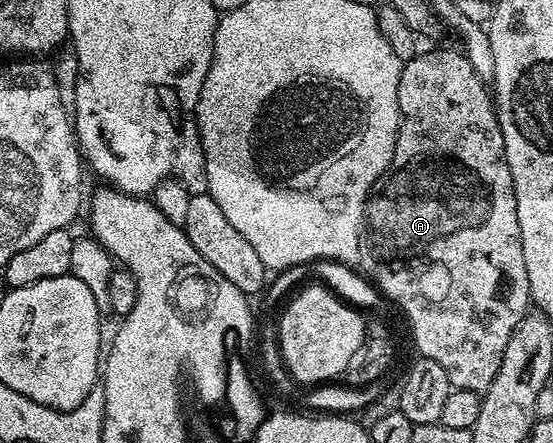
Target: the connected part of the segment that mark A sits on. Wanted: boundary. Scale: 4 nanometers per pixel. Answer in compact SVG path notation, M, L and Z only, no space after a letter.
M456 48L456 50L430 50L427 54L425 54L425 52L419 52L414 55L412 60L403 62L402 71L400 72L400 88L398 89L398 107L400 108L400 120L398 121L398 135L396 136L394 159L390 161L390 169L375 182L372 189L370 189L369 196L366 197L366 212L362 215L360 256L358 257L357 265L360 267L361 273L365 275L378 290L388 296L393 296L393 298L397 299L397 302L402 302L402 306L406 307L406 310L409 310L410 318L413 319L414 326L408 334L411 339L414 339L414 346L419 350L417 353L428 360L436 360L436 364L440 364L440 368L444 368L444 372L448 372L448 380L453 389L471 390L481 395L492 384L492 380L496 378L496 372L500 370L500 360L504 360L504 348L508 348L508 340L512 340L512 332L516 332L520 320L526 317L532 306L530 301L530 285L528 284L528 268L524 268L524 248L520 244L520 220L516 216L516 192L512 184L512 172L506 163L506 145L504 144L502 129L498 123L498 111L487 83L482 82L480 76L473 70L472 64L466 59L465 53L458 48Z

